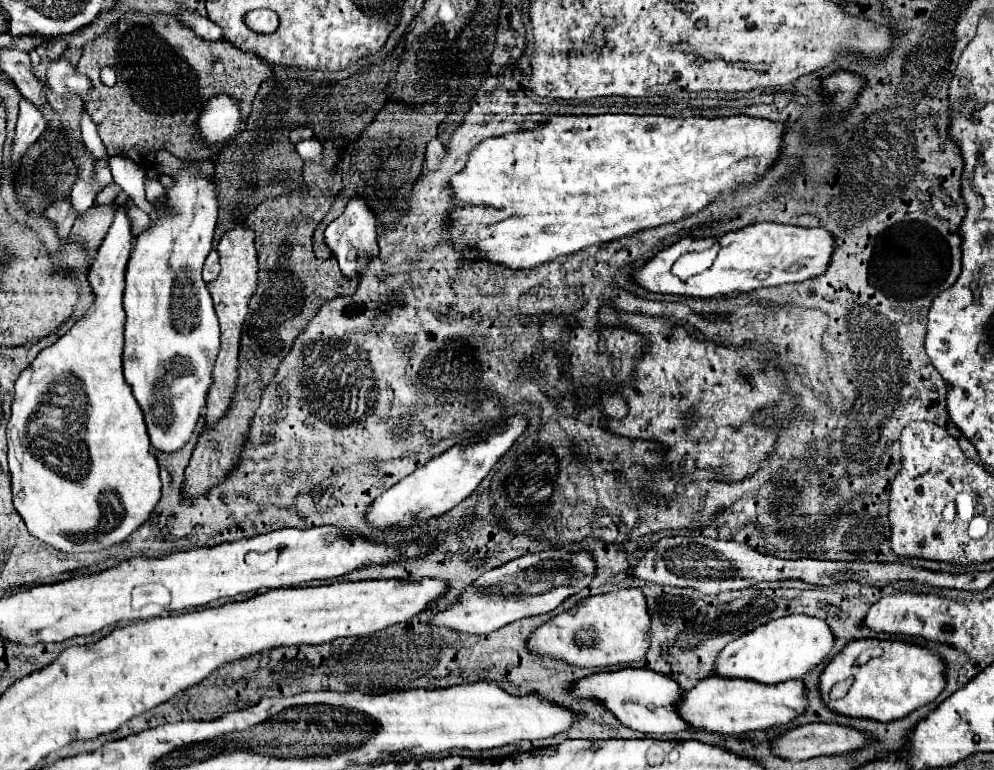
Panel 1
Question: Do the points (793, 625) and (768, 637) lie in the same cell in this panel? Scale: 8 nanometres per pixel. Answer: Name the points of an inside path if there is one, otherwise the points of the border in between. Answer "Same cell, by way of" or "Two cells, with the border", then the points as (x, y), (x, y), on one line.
Same cell, by way of (791, 622)

